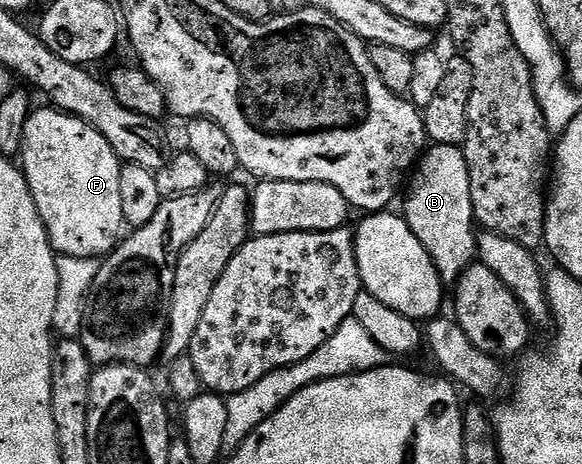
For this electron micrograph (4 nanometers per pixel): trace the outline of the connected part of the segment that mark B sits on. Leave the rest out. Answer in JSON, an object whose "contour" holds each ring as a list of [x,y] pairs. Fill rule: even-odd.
{"contour":[[[451,145],[430,146],[417,160],[407,183],[407,191],[408,187],[403,218],[411,233],[419,237],[419,245],[423,245],[431,261],[435,261],[435,269],[442,283],[456,284],[457,278],[474,262],[477,253],[478,232],[473,231],[471,177],[467,173],[464,150]]]}

